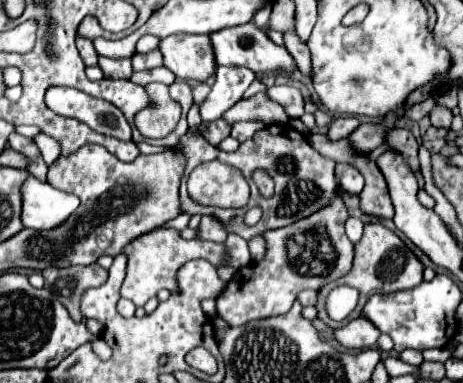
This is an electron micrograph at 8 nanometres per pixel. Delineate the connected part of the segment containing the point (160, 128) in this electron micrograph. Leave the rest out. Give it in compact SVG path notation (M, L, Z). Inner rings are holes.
M148 83L144 89L154 103L135 115L134 124L145 138L164 137L176 127L181 107L171 99L169 87L163 83Z

